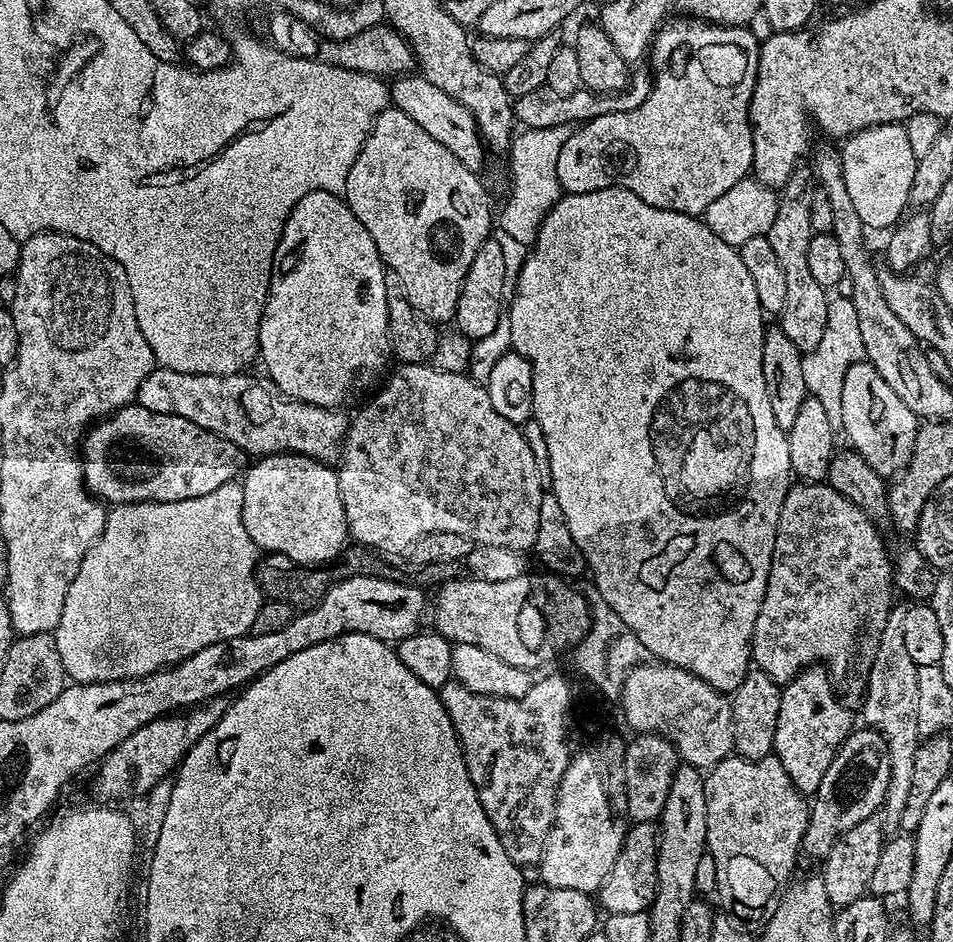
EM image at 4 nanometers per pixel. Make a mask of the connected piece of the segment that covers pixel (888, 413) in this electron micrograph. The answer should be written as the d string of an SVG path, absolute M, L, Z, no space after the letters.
M867 362L851 365L846 370L845 381L842 385L841 414L838 424L844 427L851 447L861 456L878 475L885 478L895 477L907 468L914 442L918 417L894 390Z

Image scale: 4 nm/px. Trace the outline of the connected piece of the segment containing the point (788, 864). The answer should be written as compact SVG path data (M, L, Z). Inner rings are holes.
M735 754L727 756L704 776L704 789L708 839L706 850L713 856L717 870L715 895L720 896L721 906L729 912L725 913L733 921L745 925L763 925L772 917L774 910L778 910L784 890L793 879L796 855L801 855L808 825L809 801L790 782L790 774L782 770L782 764L776 760L775 755L761 760L745 760Z

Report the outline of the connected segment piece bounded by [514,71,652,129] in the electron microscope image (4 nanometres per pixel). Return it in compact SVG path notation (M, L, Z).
M633 71L630 76L630 86L625 88L623 92L609 92L607 94L597 94L587 90L581 90L563 96L562 94L554 94L554 90L542 87L534 90L530 94L522 94L515 97L514 100L514 116L517 121L524 123L525 129L529 128L553 128L554 126L579 126L586 120L593 120L602 114L610 114L611 112L629 112L638 106L642 106L642 102L646 102L646 98L652 89L652 76L647 71Z

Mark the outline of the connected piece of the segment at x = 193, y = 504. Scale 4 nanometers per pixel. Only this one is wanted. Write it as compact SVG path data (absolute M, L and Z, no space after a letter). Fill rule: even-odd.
M233 482L226 486L218 486L214 494L202 494L202 498L186 500L183 504L118 504L108 512L102 534L90 546L86 558L82 558L82 566L78 566L78 574L74 574L74 582L70 582L70 590L66 590L66 602L62 606L62 618L58 618L55 630L58 658L62 658L64 675L69 681L78 684L101 684L107 680L140 680L161 669L170 668L182 663L186 657L193 656L198 650L205 649L220 641L229 641L247 635L258 616L264 595L256 580L256 566L260 561L260 549L246 532L242 522L242 487Z

